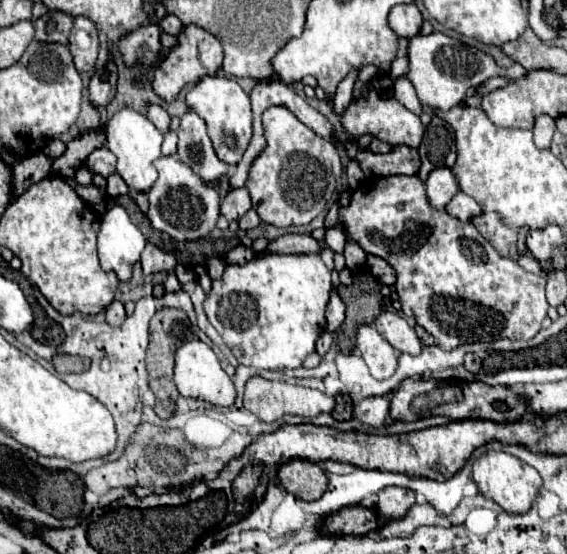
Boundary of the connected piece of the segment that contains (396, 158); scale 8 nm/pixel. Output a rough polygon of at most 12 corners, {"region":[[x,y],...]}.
{"region":[[395,147],[385,155],[359,151],[347,155],[361,163],[369,181],[391,175],[417,175],[419,153]]}

